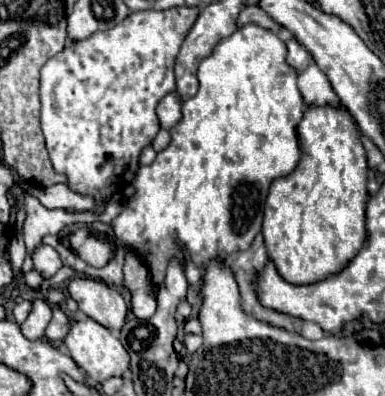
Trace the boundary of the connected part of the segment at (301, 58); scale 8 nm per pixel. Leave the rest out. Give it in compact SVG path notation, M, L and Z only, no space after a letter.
M290 37L290 39L286 41L286 49L288 49L288 53L286 53L288 65L290 65L292 69L296 69L296 73L302 73L302 71L308 67L308 63L310 63L310 53L308 53L306 47L300 45L294 37Z

